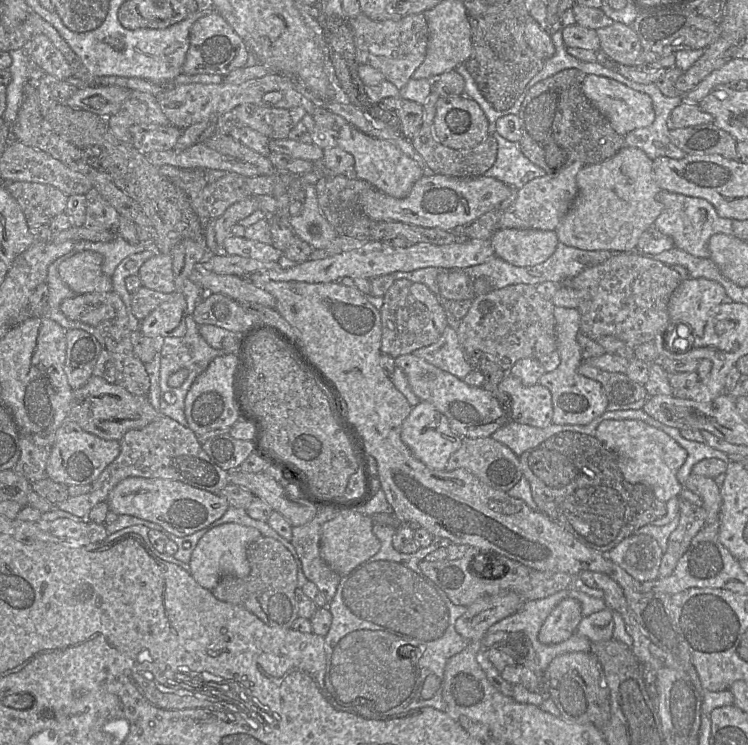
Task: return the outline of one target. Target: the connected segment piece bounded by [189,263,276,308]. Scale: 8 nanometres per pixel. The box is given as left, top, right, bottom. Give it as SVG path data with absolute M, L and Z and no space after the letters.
M199 263L193 269L189 279L193 281L202 290L202 297L206 293L223 294L236 300L237 302L252 302L270 308L276 307L275 297L268 293L267 291L265 291L264 289L254 285L248 277L230 274L217 274L206 270Z

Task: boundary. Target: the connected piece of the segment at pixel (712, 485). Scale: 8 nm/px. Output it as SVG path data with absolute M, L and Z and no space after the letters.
M691 473L684 484L684 488L698 495L706 510L706 524L720 521L722 497L720 486L713 478Z

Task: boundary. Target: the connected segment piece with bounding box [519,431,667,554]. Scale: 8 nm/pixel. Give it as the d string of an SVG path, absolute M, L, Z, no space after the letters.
M572 431L557 433L540 445L519 456L523 476L530 483L532 498L539 511L571 533L585 546L608 553L623 539L638 529L666 515L666 503L655 496L653 490L644 484L628 482L618 465L617 455L595 436Z

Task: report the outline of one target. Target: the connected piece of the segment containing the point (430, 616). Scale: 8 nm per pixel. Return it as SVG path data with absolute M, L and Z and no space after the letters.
M374 523L373 533L381 543L380 550L351 574L341 577L337 592L328 604L332 623L324 637L325 687L340 705L354 707L349 712L366 719L382 719L426 706L444 712L447 707L442 698L445 665L450 657L467 645L466 639L455 630L456 620L466 612L467 607L453 604L446 593L419 569L419 562L429 553L452 542L447 538L433 537L429 546L415 553L402 553L393 546L395 532L396 528L392 526Z

